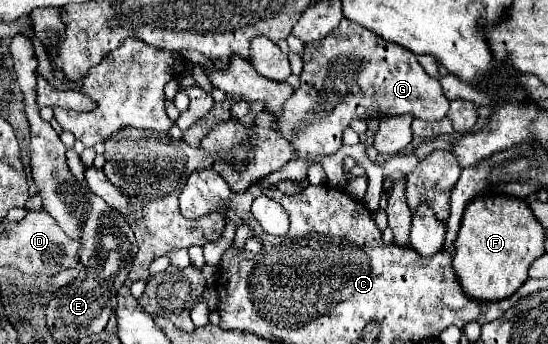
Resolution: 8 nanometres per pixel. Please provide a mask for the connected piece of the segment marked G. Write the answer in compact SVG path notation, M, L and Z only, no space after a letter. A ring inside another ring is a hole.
M344 18L338 28L332 30L324 40L304 46L304 68L300 74L300 86L286 100L282 112L274 114L272 128L290 142L298 158L308 160L318 154L334 154L342 146L342 132L350 126L350 120L354 118L370 120L400 116L404 112L414 112L414 116L422 120L442 120L448 112L448 100L438 78L428 76L410 50L394 42L386 42L374 32Z

